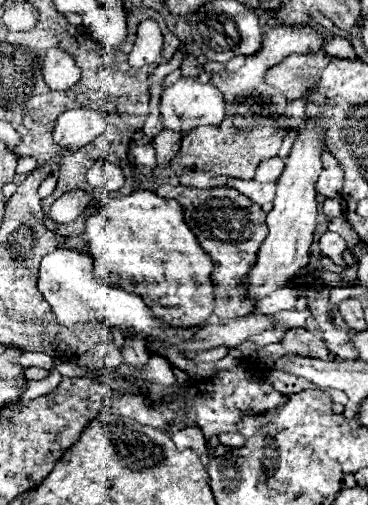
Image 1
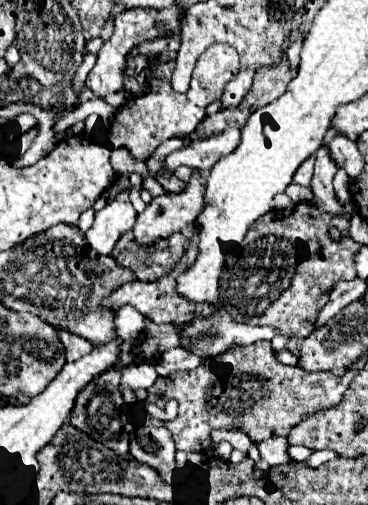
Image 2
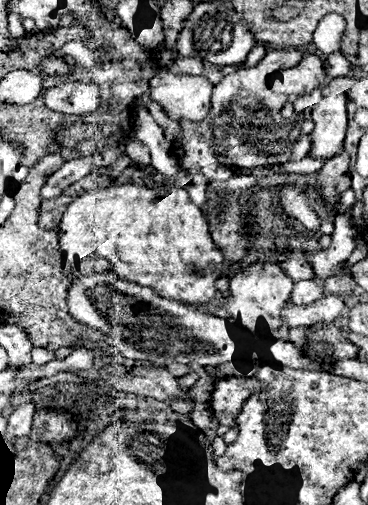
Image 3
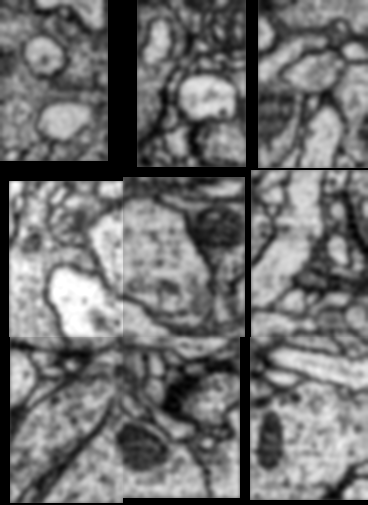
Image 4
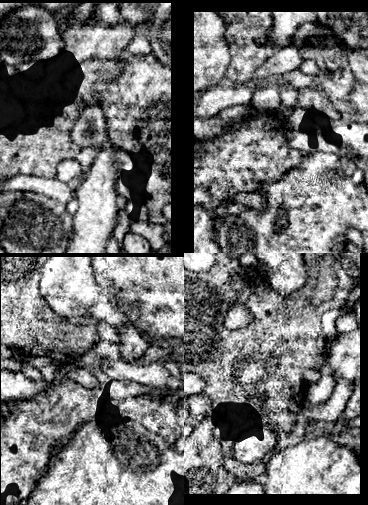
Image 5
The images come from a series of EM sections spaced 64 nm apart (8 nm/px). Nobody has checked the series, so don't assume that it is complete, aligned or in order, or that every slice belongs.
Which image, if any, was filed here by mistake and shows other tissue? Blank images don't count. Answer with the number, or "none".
2

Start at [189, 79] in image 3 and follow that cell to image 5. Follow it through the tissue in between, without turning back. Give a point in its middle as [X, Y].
[353, 355]

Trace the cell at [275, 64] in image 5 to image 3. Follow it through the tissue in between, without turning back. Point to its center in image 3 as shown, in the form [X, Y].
[305, 292]

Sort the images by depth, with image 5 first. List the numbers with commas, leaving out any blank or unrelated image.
5, 1, 4, 3

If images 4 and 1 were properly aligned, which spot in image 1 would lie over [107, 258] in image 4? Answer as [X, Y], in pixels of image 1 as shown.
[99, 246]

